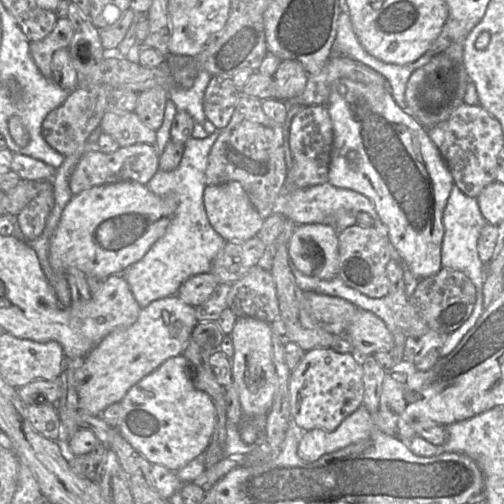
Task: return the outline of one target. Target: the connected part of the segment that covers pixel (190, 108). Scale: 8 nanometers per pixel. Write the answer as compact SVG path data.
M201 71L190 88L170 87L167 90L168 100L174 103L178 112L184 110L193 117L196 123L204 123L206 117L203 110L203 97L210 78L210 74Z

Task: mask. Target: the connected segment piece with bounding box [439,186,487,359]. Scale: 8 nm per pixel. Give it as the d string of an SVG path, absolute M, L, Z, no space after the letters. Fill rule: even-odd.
M456 186L450 193L447 205L443 213L444 237L441 249L442 268L460 271L466 274L476 286L477 300L473 313L469 319L459 328L459 330L449 338L445 346L439 351L440 359L451 353L459 344L461 339L475 325L479 317L486 309L483 301L483 286L485 282L485 268L478 253L478 239L486 221L480 213L477 198L472 198L463 194Z

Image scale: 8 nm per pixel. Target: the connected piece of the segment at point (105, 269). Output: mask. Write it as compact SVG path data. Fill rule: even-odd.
M133 181L95 186L75 194L51 237L50 266L59 273L77 268L102 279L122 274L163 236L177 205L176 197L156 195L146 184Z

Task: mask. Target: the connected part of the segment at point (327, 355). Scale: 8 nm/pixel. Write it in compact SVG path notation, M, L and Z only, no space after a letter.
M330 348L306 351L291 371L289 378L289 409L291 424L303 432L315 429L334 431L363 405L363 359L341 354Z

